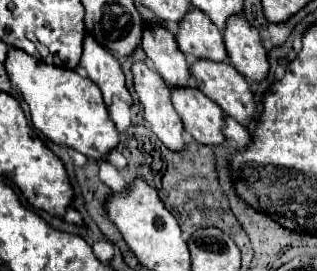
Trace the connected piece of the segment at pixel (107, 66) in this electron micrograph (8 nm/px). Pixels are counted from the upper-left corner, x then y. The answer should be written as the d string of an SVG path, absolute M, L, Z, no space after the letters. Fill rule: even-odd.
M90 33L84 37L80 67L100 87L106 105L110 105L112 99L122 99L128 105L132 105L132 97L126 89L120 63L102 45L98 45L98 41Z

